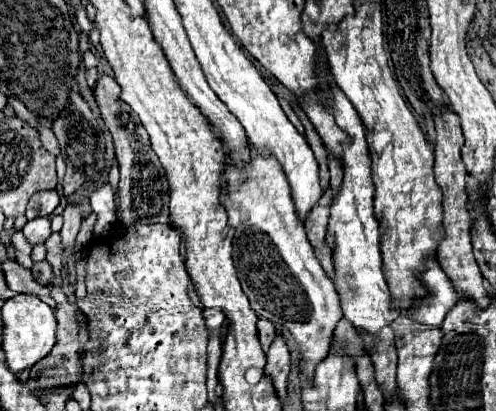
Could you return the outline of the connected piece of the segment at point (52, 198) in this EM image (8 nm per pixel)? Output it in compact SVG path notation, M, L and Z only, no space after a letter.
M42 190L36 192L26 208L26 218L34 220L38 216L52 216L52 212L56 210L56 206L60 204L60 196L56 190Z

